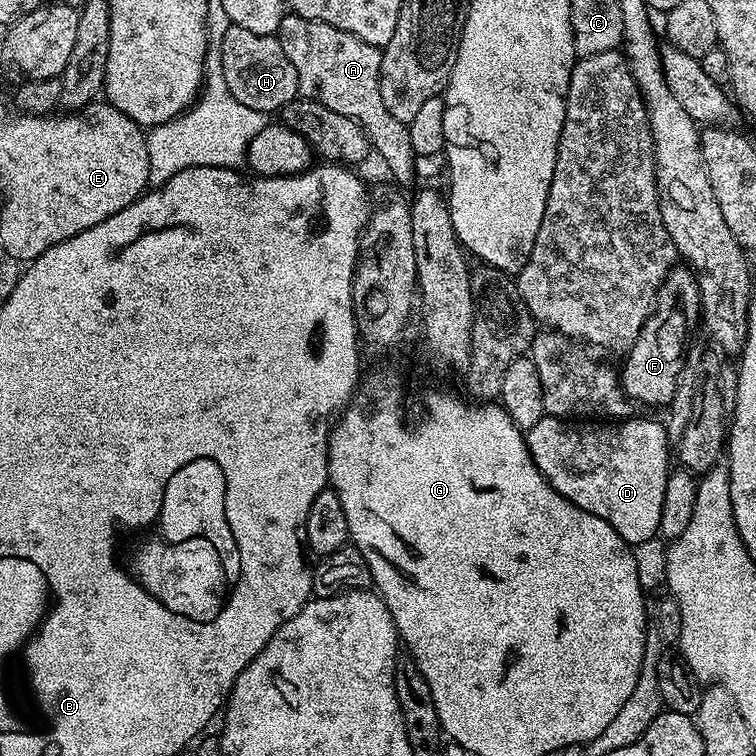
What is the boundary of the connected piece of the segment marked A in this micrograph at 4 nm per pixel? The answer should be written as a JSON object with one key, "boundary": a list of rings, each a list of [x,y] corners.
{"boundary":[[[285,14],[281,18],[278,39],[282,50],[286,50],[286,58],[294,66],[294,74],[298,74],[299,95],[305,100],[313,100],[338,114],[346,114],[358,126],[362,126],[367,143],[384,159],[388,172],[400,184],[408,184],[417,179],[415,174],[414,146],[410,146],[410,130],[408,125],[398,122],[390,110],[386,110],[386,102],[382,102],[380,89],[381,49],[362,42],[362,38],[354,38],[354,34],[346,34],[346,30],[338,30],[321,20],[307,20],[295,14]]]}

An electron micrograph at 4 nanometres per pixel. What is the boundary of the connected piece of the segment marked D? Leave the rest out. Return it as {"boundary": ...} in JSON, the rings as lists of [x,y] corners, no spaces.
{"boundary":[[[546,414],[538,422],[534,422],[532,428],[527,429],[526,439],[528,442],[528,449],[534,458],[534,462],[538,466],[538,470],[544,475],[544,479],[550,482],[550,486],[554,486],[554,490],[558,490],[558,494],[562,494],[574,506],[578,506],[582,510],[586,510],[590,514],[602,518],[610,526],[614,526],[614,530],[624,541],[626,541],[626,543],[628,543],[629,546],[635,546],[638,543],[646,542],[648,539],[655,537],[657,533],[659,533],[663,499],[666,493],[667,478],[670,473],[670,466],[668,466],[668,451],[670,451],[668,429],[663,423],[661,423],[661,421],[659,424],[656,420],[647,420],[646,417],[636,414],[620,423],[573,422],[568,418],[549,416]]]}

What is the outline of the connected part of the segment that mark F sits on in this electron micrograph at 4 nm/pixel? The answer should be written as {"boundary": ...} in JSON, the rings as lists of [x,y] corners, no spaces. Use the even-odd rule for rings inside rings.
{"boundary":[[[677,266],[656,292],[656,303],[646,318],[634,346],[623,357],[624,369],[618,375],[622,390],[628,399],[640,404],[672,403],[674,390],[678,386],[678,374],[684,365],[684,354],[690,347],[688,339],[701,323],[700,291],[696,273],[687,266]],[[640,403],[640,404],[639,404]]]}

